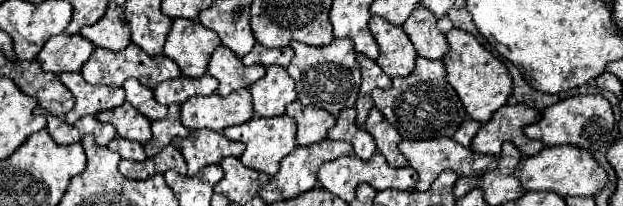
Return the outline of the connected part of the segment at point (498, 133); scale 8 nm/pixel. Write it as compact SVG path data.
M522 103L504 105L492 115L492 119L488 123L484 123L480 127L480 131L472 139L470 149L476 151L476 153L482 153L482 155L488 153L488 155L498 157L500 151L502 151L500 149L502 143L510 141L520 149L520 153L524 157L536 155L544 145L540 141L528 139L524 135L522 127L536 123L538 119L540 119L540 113L532 107L526 107Z

